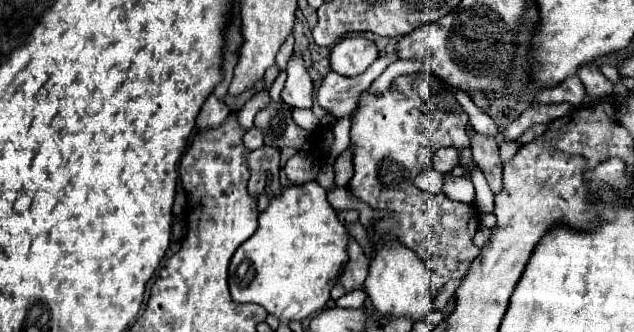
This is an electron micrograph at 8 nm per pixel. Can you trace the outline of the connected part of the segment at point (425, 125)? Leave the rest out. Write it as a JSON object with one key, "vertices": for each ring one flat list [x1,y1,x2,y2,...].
{"vertices":[[429,72,419,74,421,78,429,78,429,84,435,90,445,94,445,102,453,106,453,112,445,114,427,102,421,102,421,98,409,90,411,74,397,76,383,94,371,94,365,90,357,98,357,108,351,118,349,134,355,176,349,182,349,190,371,208,393,212,393,218,375,222,373,228,377,234,395,236,417,252,429,270,429,298,433,300,447,280,463,280,471,262,477,258,479,248,471,242,471,236,479,228,479,220,473,204,449,202,443,194,431,196,415,186,415,178,431,168,431,156,437,148,469,146,469,136,465,132,469,122,467,114]]}

